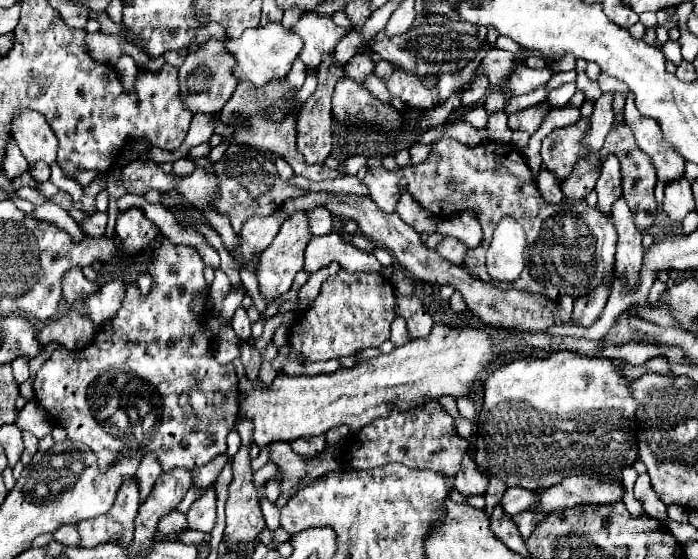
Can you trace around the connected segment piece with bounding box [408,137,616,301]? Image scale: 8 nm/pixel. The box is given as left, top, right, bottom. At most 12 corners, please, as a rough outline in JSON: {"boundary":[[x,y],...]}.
{"boundary":[[436,141],[408,179],[430,213],[474,211],[484,239],[528,231],[528,291],[580,297],[612,273],[612,215],[544,203],[519,149]]}

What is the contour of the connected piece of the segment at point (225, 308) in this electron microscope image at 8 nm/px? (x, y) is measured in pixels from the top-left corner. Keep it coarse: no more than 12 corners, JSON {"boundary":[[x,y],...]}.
{"boundary":[[232,289],[224,299],[220,319],[230,323],[234,311],[242,305],[244,291]]}

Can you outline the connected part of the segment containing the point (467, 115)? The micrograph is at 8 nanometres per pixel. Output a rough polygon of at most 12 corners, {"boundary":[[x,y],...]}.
{"boundary":[[482,105],[456,113],[448,123],[470,123],[476,129],[484,129],[488,123],[488,111]]}

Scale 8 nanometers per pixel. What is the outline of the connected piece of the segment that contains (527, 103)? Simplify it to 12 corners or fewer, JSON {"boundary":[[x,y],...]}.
{"boundary":[[546,86],[513,97],[506,105],[506,114],[534,106],[547,99]]}

